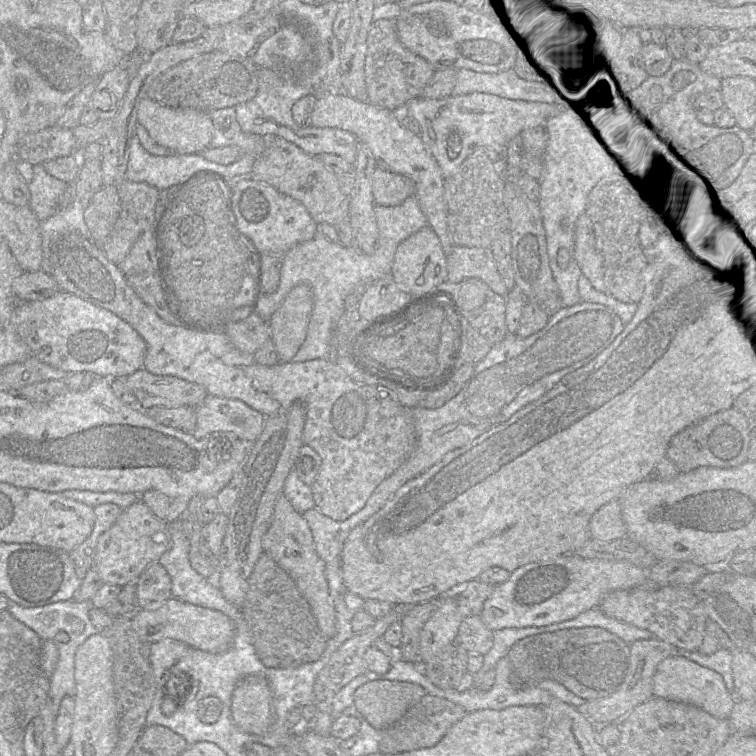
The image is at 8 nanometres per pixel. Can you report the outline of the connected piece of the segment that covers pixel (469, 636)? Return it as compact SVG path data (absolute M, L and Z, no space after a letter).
M469 616L462 620L455 642L469 654L484 656L493 646L493 631L485 626L480 616Z

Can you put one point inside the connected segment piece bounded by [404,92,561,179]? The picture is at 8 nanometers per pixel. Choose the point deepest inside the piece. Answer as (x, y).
(452, 128)

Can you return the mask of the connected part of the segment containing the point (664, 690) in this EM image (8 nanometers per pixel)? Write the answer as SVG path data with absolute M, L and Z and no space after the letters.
M677 655L666 658L657 666L653 677L653 697L692 704L717 719L728 719L734 705L733 692L726 688L719 673Z

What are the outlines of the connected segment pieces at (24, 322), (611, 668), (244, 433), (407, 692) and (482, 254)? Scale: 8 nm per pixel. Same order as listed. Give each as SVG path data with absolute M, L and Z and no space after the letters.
M61 291L49 298L21 301L12 312L12 322L36 359L66 372L90 372L107 379L125 378L143 368L147 345L139 333L111 311L96 306L74 294Z
M597 627L526 637L516 642L506 655L511 666L510 682L516 689L527 689L550 680L586 701L600 699L614 693L623 683L629 667L629 645Z
M208 395L195 407L197 422L192 436L200 440L213 432L230 432L252 444L261 434L266 417L237 399Z
M374 679L357 688L353 706L374 729L383 732L425 694L415 683Z
M453 246L447 255L447 281L459 283L467 278L482 280L494 293L505 298L509 292L489 247Z

